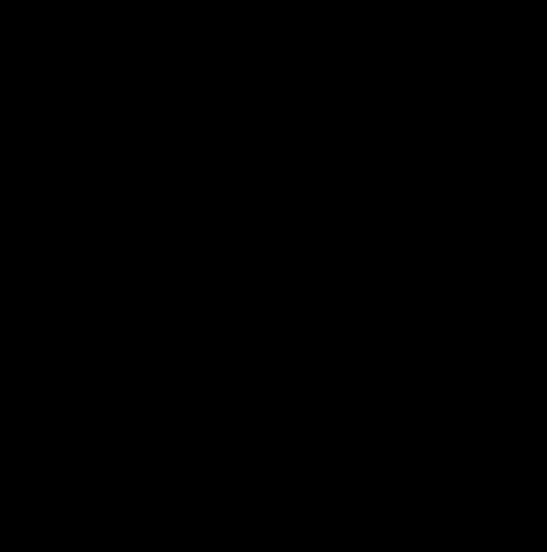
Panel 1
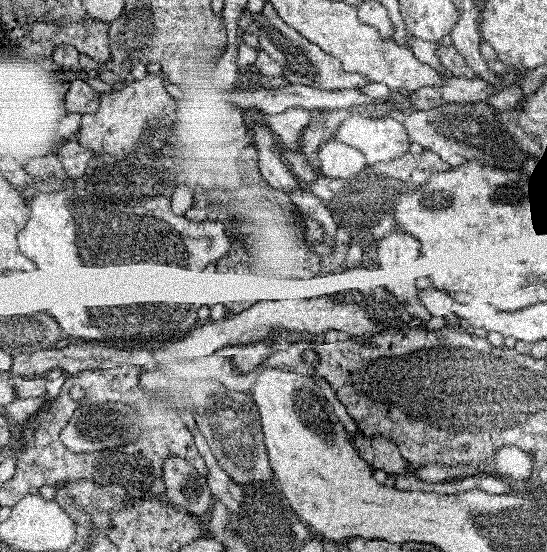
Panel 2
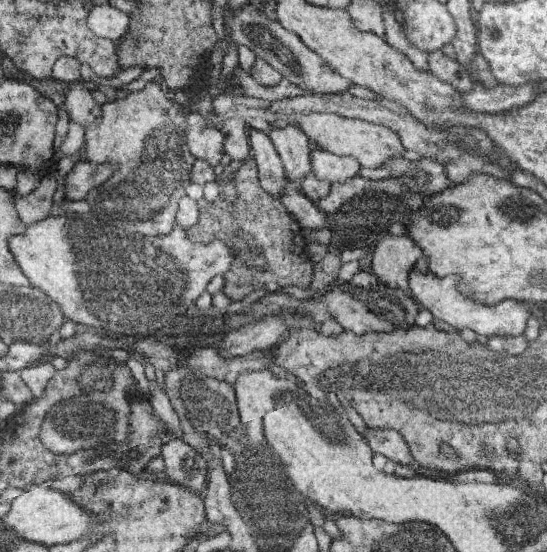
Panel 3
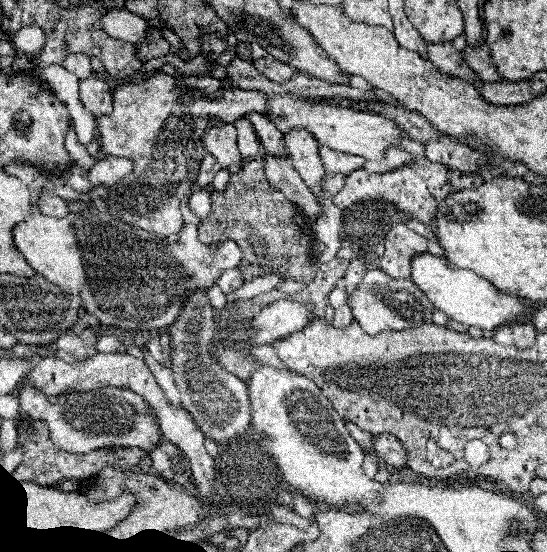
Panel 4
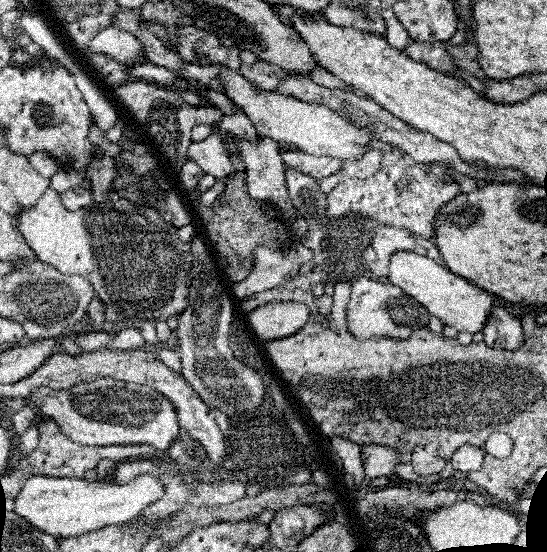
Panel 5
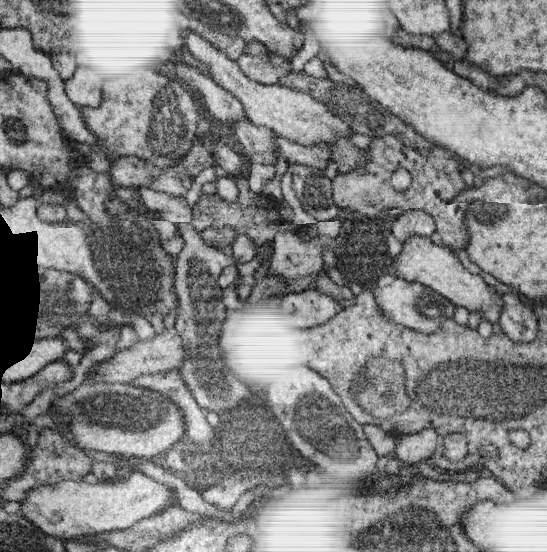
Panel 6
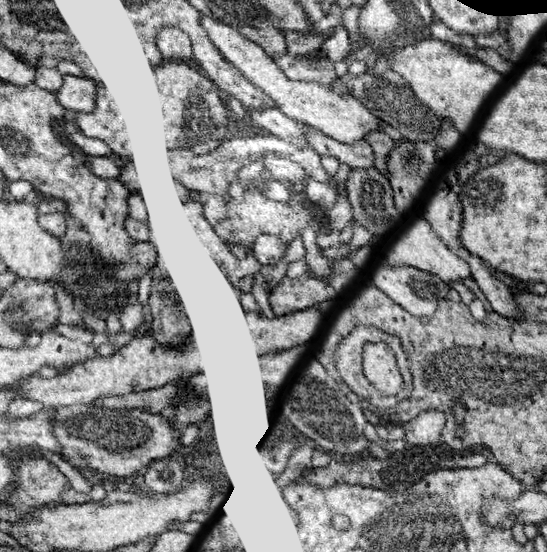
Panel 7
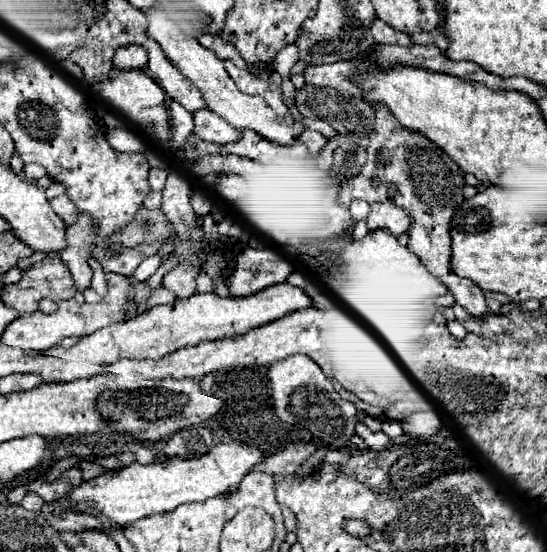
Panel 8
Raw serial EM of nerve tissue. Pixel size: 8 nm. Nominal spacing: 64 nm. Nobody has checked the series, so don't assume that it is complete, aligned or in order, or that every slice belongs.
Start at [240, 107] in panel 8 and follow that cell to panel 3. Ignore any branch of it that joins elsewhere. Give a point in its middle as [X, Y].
[371, 145]

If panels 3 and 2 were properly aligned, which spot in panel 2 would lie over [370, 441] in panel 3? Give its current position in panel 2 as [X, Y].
[371, 455]

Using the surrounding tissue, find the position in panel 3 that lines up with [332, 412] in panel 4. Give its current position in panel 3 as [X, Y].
[343, 409]

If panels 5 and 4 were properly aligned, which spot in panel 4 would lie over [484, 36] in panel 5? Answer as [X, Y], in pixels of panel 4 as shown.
[489, 33]

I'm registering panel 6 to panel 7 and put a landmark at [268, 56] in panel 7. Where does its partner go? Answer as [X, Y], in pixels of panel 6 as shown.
[231, 57]

